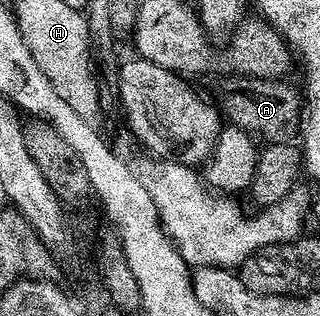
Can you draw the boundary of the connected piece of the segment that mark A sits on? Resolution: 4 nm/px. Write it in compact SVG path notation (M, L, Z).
M229 76L219 88L222 117L234 127L248 132L266 145L300 143L300 118L303 113L303 96L285 83L285 80Z

